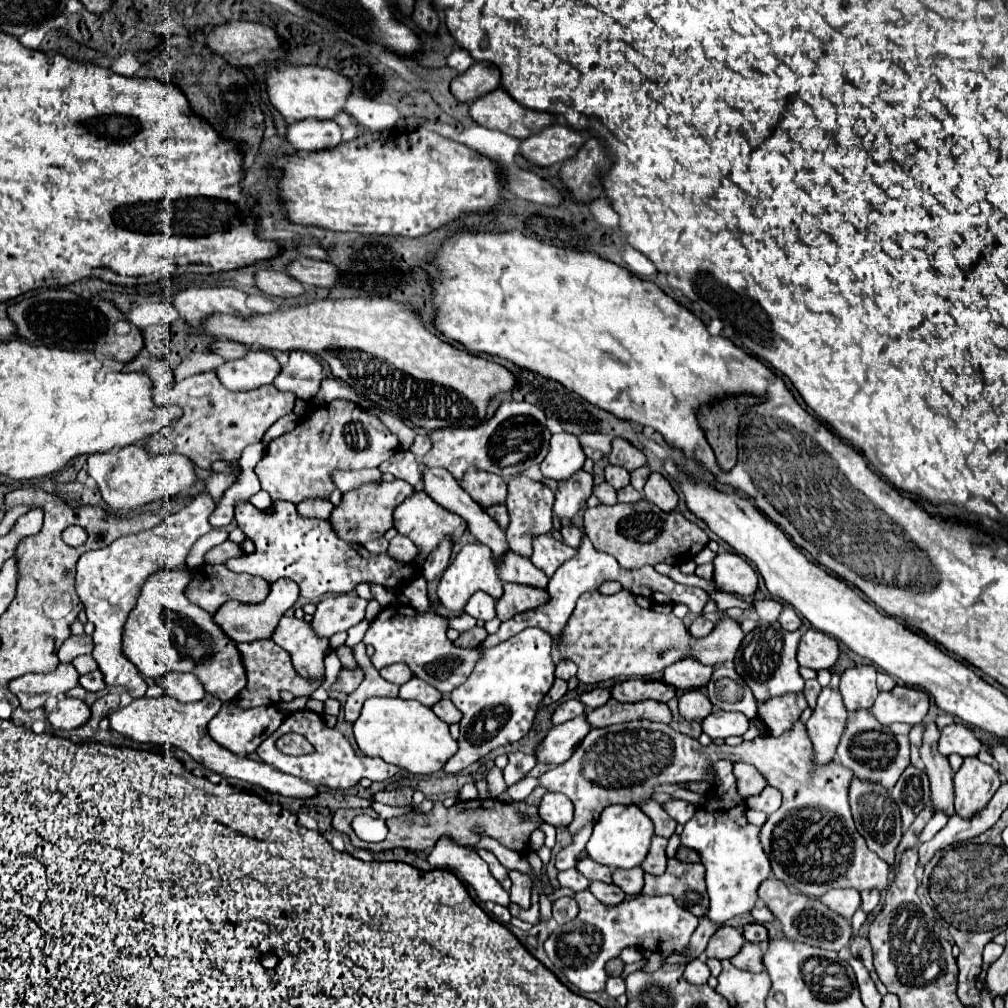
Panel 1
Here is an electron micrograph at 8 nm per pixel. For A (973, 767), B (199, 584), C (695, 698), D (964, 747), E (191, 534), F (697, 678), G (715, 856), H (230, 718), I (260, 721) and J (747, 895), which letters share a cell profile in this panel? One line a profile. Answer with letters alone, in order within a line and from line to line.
A
B
C
D
E
F
G J
H I

